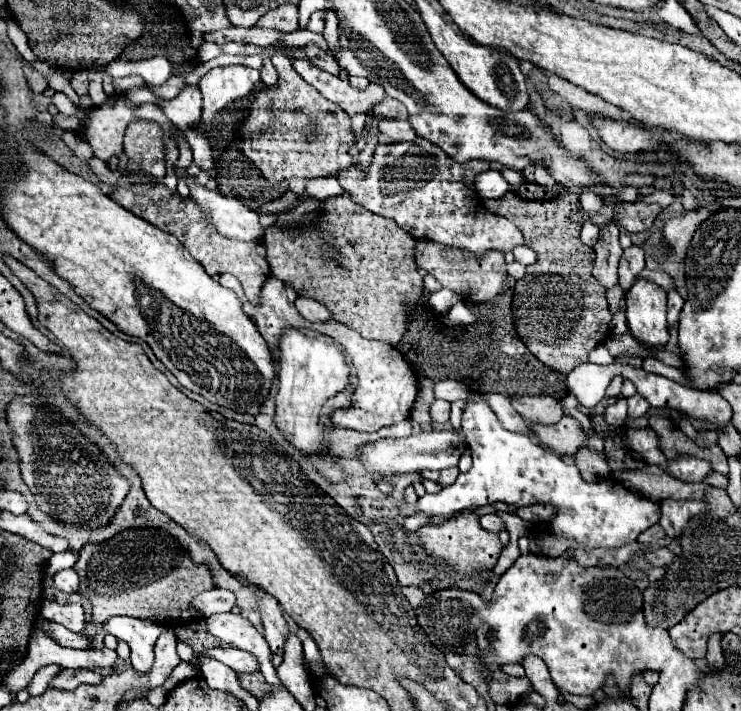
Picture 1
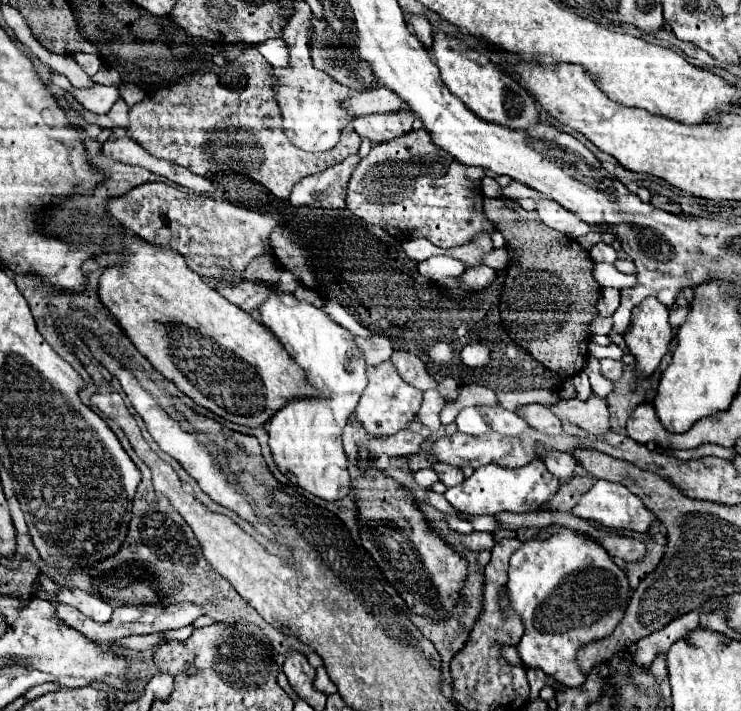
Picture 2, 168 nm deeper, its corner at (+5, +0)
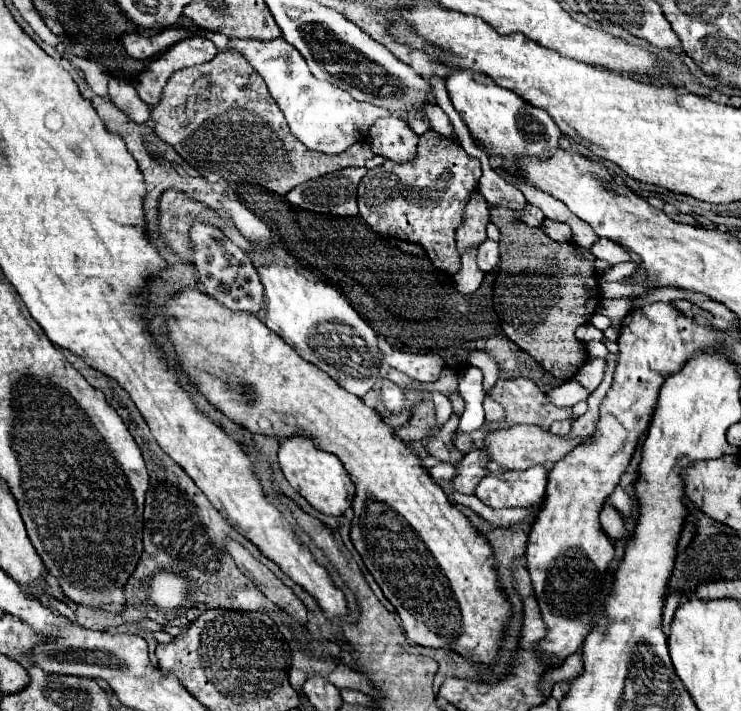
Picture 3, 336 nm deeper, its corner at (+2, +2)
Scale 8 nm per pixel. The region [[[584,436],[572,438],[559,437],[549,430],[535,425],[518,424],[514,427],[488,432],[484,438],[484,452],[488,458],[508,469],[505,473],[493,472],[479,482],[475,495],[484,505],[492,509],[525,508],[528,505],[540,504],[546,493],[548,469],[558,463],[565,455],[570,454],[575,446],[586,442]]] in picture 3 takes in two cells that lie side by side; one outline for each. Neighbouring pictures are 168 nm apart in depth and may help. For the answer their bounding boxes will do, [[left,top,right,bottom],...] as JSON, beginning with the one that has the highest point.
[[483,424,586,471],[475,466,548,509]]

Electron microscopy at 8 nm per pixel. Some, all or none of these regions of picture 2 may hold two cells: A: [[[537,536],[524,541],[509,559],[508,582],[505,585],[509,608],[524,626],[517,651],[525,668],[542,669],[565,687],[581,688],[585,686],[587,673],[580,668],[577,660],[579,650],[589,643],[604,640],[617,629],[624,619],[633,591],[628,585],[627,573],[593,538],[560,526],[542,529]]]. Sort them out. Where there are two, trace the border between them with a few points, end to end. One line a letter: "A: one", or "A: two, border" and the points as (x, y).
A: one

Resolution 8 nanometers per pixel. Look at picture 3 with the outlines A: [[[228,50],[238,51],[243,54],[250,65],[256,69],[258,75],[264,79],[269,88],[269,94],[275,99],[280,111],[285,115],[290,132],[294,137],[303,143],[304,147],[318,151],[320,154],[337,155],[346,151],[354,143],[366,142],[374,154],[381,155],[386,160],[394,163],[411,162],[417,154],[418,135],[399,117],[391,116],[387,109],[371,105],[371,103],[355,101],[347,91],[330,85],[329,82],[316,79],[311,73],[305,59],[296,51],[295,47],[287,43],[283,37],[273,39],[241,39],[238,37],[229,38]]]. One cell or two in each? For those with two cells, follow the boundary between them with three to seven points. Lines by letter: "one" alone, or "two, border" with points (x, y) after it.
A: two, border (390, 116), (379, 118), (372, 125), (366, 136), (366, 141)

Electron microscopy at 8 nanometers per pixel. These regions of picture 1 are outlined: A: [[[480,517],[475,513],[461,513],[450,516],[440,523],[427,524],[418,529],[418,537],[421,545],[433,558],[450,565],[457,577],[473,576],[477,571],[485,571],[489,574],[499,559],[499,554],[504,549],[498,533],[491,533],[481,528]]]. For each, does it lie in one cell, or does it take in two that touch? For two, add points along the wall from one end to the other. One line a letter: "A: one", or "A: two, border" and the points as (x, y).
A: one

